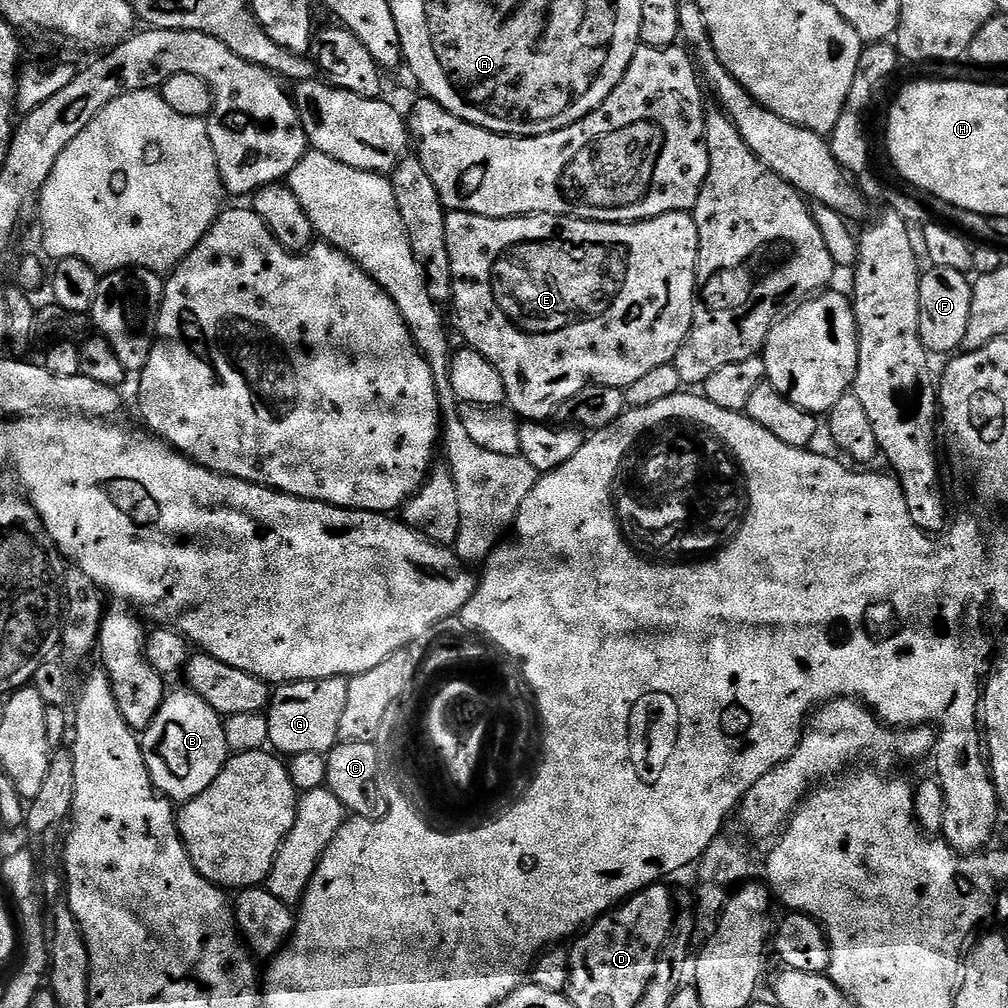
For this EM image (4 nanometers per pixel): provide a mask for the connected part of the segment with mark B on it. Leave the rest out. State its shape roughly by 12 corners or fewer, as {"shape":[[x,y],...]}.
{"shape":[[169,691],[140,742],[153,788],[198,798],[230,755],[224,720]]}

